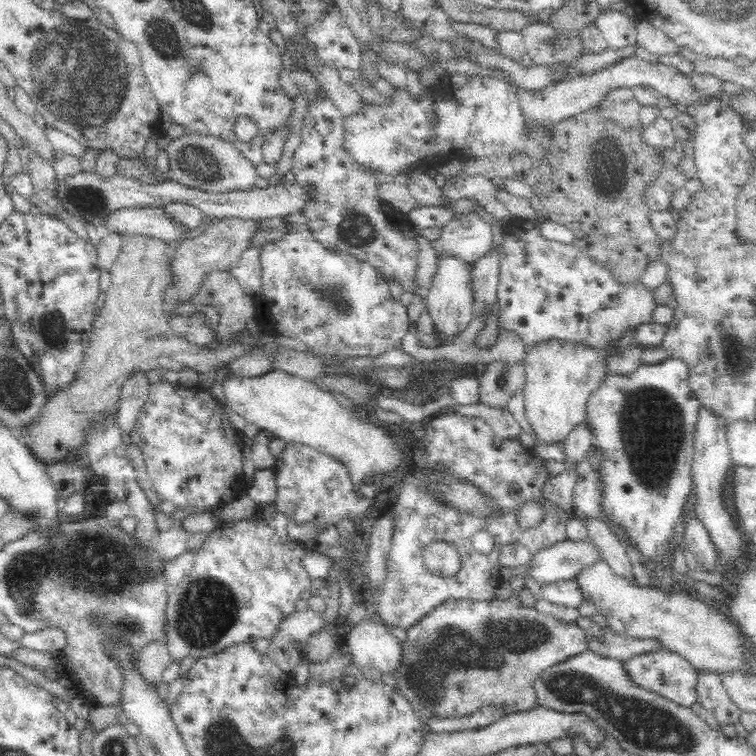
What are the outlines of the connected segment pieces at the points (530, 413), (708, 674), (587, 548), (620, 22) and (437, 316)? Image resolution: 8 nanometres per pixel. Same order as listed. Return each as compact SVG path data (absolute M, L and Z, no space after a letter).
M548 342L548 346L542 350L529 350L522 367L524 382L521 392L524 396L525 418L532 428L534 443L546 445L564 442L568 433L583 423L586 398L592 390L596 390L605 372L600 355L586 346Z
M709 668L694 669L697 702L712 714L722 727L738 724L741 711L724 691L716 671Z
M562 542L550 545L530 556L526 562L527 574L523 576L525 586L530 587L537 593L543 586L557 583L564 579L574 579L574 574L580 570L580 566L586 566L592 560L598 560L596 549L588 543Z
M602 10L593 24L600 29L609 48L622 48L630 42L637 42L636 19L629 11Z
M439 260L440 270L436 274L429 292L427 311L432 318L434 336L439 346L452 344L461 332L468 328L472 320L472 290L469 288L469 269L471 265L461 264L456 260Z

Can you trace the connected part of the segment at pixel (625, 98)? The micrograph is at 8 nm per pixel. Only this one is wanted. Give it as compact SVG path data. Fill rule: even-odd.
M613 88L601 102L601 110L606 118L613 118L624 126L632 126L639 120L641 104L636 100L631 88Z

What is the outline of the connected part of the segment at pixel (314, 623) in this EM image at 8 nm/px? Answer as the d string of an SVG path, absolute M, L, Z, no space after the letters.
M311 608L289 614L276 624L274 632L266 638L268 649L264 654L280 671L292 674L293 669L301 665L300 651L294 642L306 644L311 635L322 630L323 626L320 613Z

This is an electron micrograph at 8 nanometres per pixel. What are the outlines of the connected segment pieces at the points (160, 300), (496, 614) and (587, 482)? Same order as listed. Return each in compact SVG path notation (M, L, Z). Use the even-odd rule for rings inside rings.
M148 236L128 237L126 244L122 246L118 259L110 269L111 284L106 291L104 304L88 332L89 344L84 348L83 358L76 366L74 378L62 386L58 384L50 389L36 418L32 418L16 432L18 440L28 453L44 467L60 461L77 460L80 450L86 450L89 436L95 430L103 429L108 421L114 421L114 425L118 426L121 388L134 370L192 369L197 372L215 372L236 358L259 352L271 360L272 370L282 371L305 381L338 372L355 379L362 378L382 384L390 390L404 390L408 384L428 382L427 370L411 364L402 367L372 364L363 369L350 370L344 366L352 357L326 357L311 351L302 352L296 348L277 346L274 342L272 345L262 343L262 340L232 343L217 340L209 346L193 346L173 333L166 321L165 294L178 282L172 279L171 258L172 252L166 242Z
M520 592L507 600L470 600L446 596L440 604L432 606L416 624L406 629L406 639L398 642L398 664L383 672L377 668L366 669L366 678L372 681L387 680L423 722L434 718L459 718L469 716L480 708L494 708L503 716L537 708L536 682L548 669L566 662L586 650L584 629L576 622L566 624L560 619L534 607L523 606Z
M586 459L577 464L575 470L579 477L573 488L573 506L590 516L600 516L600 498L602 490L598 473Z

